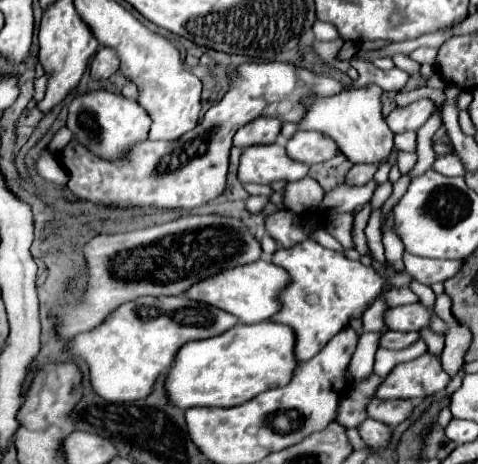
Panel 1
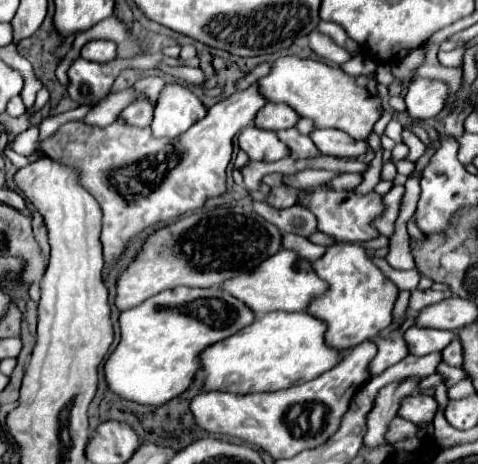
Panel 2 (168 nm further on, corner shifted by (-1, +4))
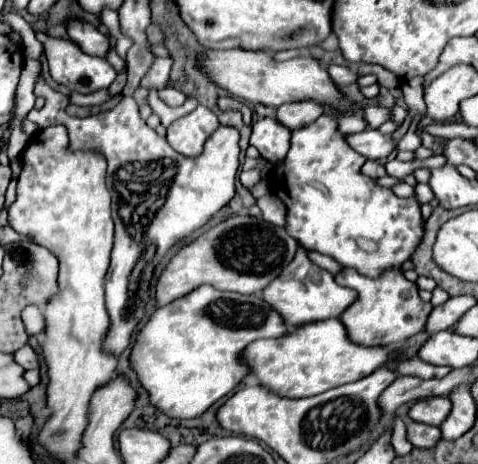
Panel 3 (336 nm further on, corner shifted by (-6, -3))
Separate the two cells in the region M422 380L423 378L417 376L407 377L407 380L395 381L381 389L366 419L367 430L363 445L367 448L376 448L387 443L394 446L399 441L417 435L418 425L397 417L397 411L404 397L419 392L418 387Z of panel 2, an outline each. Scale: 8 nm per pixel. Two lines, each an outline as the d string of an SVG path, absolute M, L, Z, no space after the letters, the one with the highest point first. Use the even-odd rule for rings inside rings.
M407 377L407 380L395 381L394 384L385 385L377 394L374 407L366 419L367 430L364 435L363 445L367 448L376 448L386 444L385 433L389 423L397 416L404 397L419 392L421 377Z
M394 416L389 423L389 428L385 433L386 444L394 446L399 441L404 441L416 436L418 425L406 419Z

